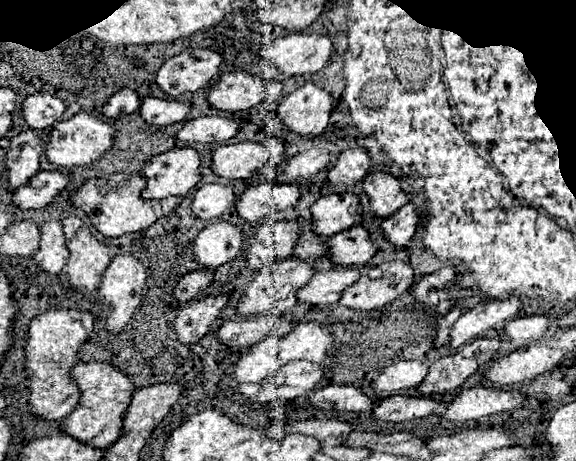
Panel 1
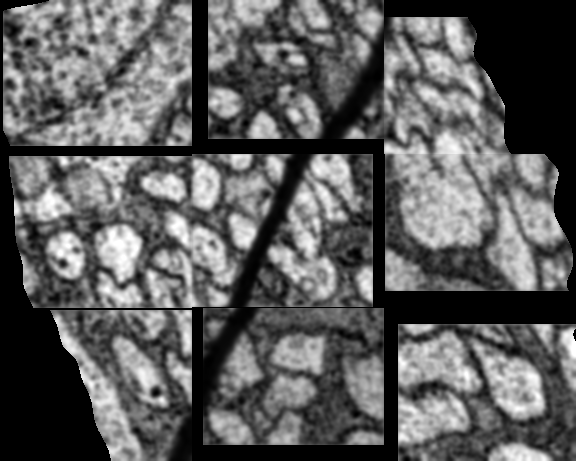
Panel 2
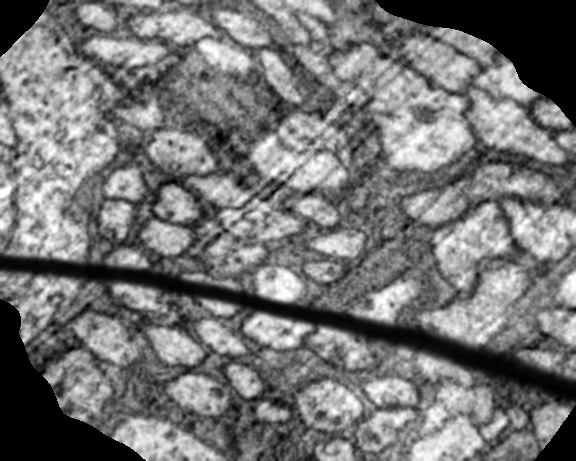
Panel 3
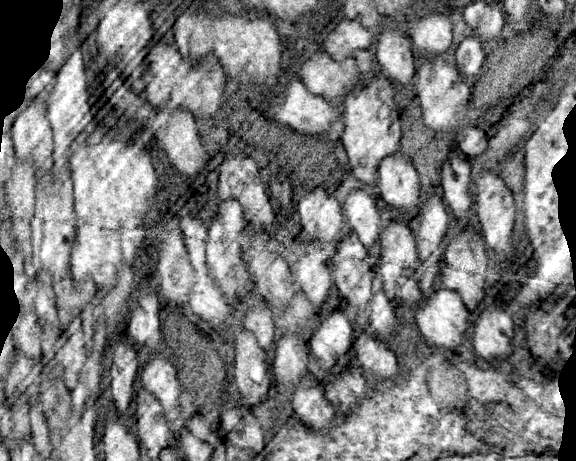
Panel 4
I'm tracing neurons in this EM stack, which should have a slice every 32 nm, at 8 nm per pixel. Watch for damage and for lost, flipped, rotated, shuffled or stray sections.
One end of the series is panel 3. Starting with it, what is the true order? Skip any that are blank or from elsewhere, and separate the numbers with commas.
3, 1, 4, 2

